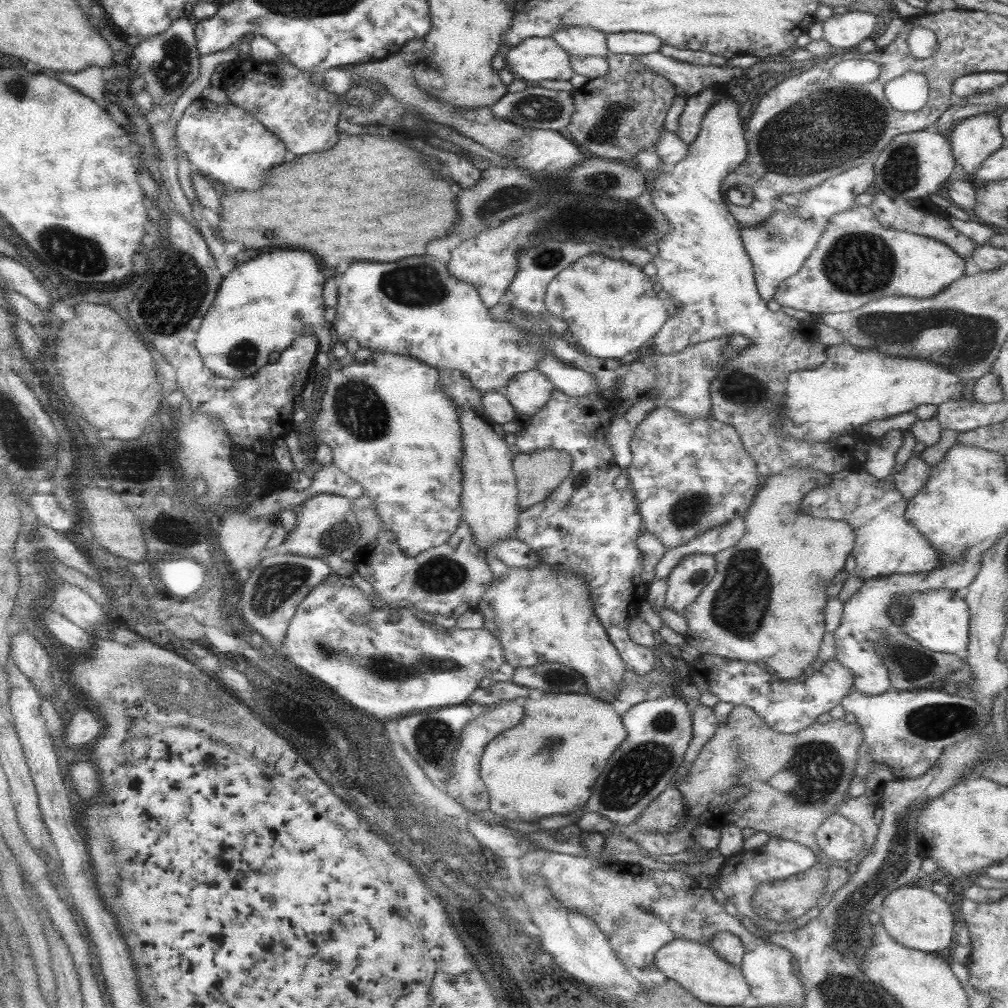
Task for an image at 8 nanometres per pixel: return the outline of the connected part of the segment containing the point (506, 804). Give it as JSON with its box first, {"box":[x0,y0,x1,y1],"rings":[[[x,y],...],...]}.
{"box":[479,692,625,827],"rings":[[[585,692],[569,694],[543,693],[537,699],[528,696],[521,701],[521,705],[523,709],[523,718],[519,720],[519,724],[515,724],[515,726],[503,730],[503,732],[500,732],[485,745],[483,754],[479,757],[479,776],[488,794],[489,811],[509,823],[518,824],[522,827],[529,827],[529,824],[537,822],[543,817],[553,816],[554,814],[569,815],[583,808],[585,800],[589,799],[589,795],[591,795],[591,786],[595,784],[595,778],[597,778],[597,775],[603,770],[607,758],[609,758],[617,746],[623,742],[625,738],[625,729],[623,728],[621,717],[613,710],[610,703],[599,702],[599,700],[595,700],[593,696],[589,696],[589,694]]]}

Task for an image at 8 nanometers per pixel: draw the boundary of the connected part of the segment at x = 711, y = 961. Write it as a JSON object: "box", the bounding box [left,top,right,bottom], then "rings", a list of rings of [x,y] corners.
{"box":[653,939,749,1006],"rings":[[[675,939],[655,951],[653,968],[659,970],[665,979],[671,980],[691,993],[697,1000],[713,1006],[739,1006],[749,988],[739,968],[727,965],[711,947],[687,939]]]}

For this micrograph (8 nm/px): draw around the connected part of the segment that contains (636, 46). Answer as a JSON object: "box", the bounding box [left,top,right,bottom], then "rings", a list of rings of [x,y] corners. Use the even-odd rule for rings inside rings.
{"box":[606,32,663,56],"rings":[[[624,32],[606,34],[608,54],[627,54],[639,56],[659,50],[663,42],[650,34]]]}

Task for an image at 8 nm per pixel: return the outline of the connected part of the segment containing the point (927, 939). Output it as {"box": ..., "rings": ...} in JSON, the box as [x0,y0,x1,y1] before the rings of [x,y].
{"box":[877,883,953,952],"rings":[[[920,883],[908,887],[891,890],[877,910],[880,916],[879,924],[896,943],[921,952],[947,950],[953,938],[953,915],[949,910],[949,899],[939,898],[930,889]]]}

